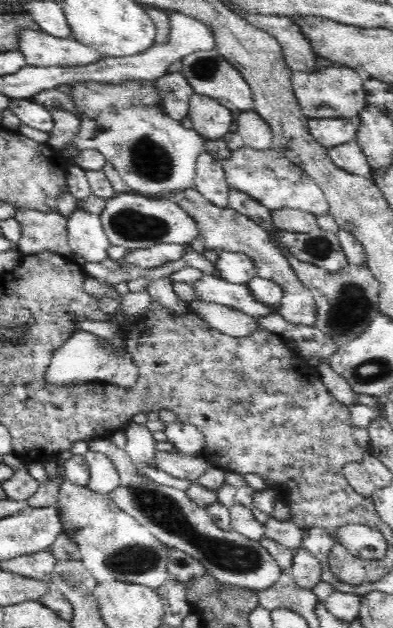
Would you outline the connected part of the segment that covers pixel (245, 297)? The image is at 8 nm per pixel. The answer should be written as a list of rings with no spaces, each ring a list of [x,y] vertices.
[[[205,275],[193,287],[194,300],[213,302],[231,308],[237,308],[252,317],[261,318],[269,316],[273,312],[281,312],[281,306],[270,306],[260,302],[245,284],[232,284],[225,279],[217,279],[210,275]]]

